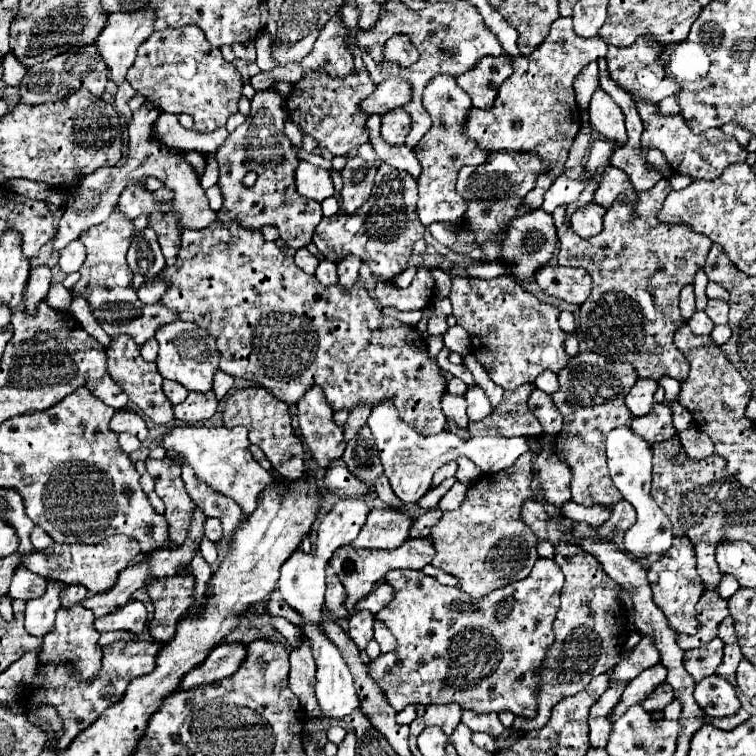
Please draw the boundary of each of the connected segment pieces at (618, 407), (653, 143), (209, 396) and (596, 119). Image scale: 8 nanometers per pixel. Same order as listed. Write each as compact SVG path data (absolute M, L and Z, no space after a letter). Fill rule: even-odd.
M579 352L569 358L569 364L557 372L559 390L553 392L553 404L563 414L563 430L555 436L555 454L571 470L571 500L583 506L615 504L621 500L621 492L609 478L605 458L605 438L617 428L625 426L631 418L623 404L625 394L637 382L633 366L625 362L611 362L595 352Z
M637 102L637 110L643 118L645 132L641 136L641 146L643 148L657 148L665 154L669 166L677 174L685 174L691 178L705 178L705 180L715 180L723 174L723 170L731 164L745 162L747 158L747 148L739 146L735 138L723 134L723 130L707 130L705 134L693 134L685 122L681 122L681 116L661 116L657 112L657 106Z
M213 390L209 392L189 392L187 400L173 406L175 410L175 416L179 420L189 420L189 422L195 422L195 420L207 420L215 414L217 410L217 396Z
M597 88L595 94L593 94L593 98L591 98L591 104L589 104L589 122L609 142L613 142L617 146L625 146L627 144L625 116L623 116L621 108L601 88Z

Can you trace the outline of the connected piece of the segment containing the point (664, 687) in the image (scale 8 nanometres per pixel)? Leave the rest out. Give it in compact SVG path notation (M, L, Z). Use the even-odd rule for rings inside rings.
M663 682L663 684L659 684L659 686L641 702L641 706L643 706L647 712L655 712L655 710L663 710L673 698L675 698L675 696L673 696L673 688L671 688L667 682Z

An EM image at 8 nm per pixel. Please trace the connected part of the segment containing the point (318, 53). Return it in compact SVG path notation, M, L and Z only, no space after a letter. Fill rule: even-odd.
M335 14L319 32L313 50L301 60L301 68L303 72L309 70L323 70L329 74L329 78L347 78L349 74L353 74L353 52L351 52L351 44L347 44L351 40L351 30L343 24L343 18L339 14Z

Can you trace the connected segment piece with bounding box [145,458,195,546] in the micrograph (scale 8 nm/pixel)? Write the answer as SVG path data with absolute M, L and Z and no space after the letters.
M145 460L147 472L155 478L155 492L165 502L165 518L169 522L171 540L179 546L189 530L195 504L187 496L183 480L181 480L181 466L175 462L165 460Z

